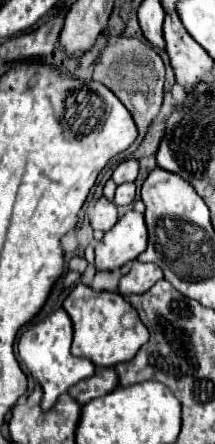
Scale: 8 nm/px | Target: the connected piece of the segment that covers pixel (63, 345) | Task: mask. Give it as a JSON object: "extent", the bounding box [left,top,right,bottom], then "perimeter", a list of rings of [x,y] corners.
{"extent":[17,308,95,410],"perimeter":[[[63,308],[51,312],[47,318],[39,320],[39,322],[29,324],[19,338],[19,344],[17,344],[19,358],[29,368],[29,372],[39,380],[39,384],[43,388],[43,402],[41,402],[43,410],[53,408],[53,404],[57,404],[57,400],[63,392],[67,392],[79,380],[89,378],[95,372],[95,364],[91,360],[71,354],[71,350],[69,350],[71,342],[73,342],[73,326],[71,326],[69,314]]]}

